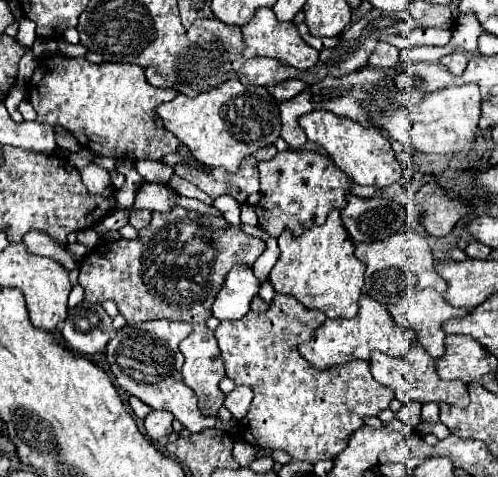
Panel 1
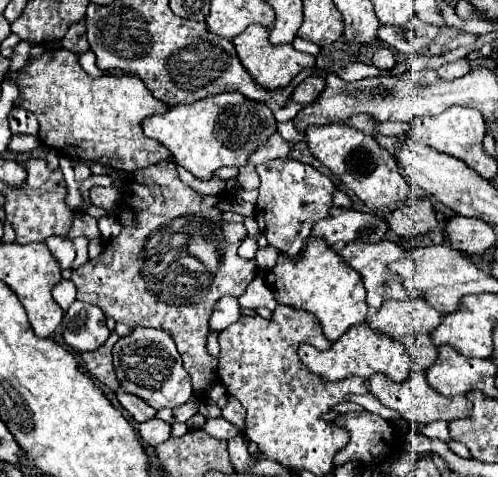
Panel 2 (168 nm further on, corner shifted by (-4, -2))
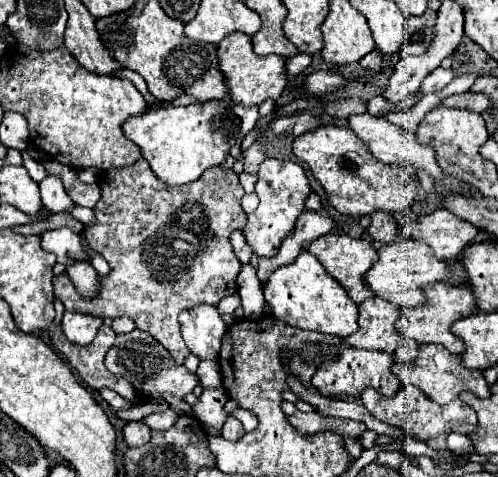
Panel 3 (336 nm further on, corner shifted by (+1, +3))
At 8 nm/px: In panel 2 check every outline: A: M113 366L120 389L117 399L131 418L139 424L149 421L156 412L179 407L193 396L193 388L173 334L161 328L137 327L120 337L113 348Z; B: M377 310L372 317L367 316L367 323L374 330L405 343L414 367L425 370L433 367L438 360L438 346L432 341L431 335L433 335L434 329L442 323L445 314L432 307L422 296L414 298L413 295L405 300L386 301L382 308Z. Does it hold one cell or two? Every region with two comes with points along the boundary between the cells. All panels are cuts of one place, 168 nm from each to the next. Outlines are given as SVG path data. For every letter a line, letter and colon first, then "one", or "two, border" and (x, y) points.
A: two, border (120, 389), (139, 396), (157, 411)
B: one

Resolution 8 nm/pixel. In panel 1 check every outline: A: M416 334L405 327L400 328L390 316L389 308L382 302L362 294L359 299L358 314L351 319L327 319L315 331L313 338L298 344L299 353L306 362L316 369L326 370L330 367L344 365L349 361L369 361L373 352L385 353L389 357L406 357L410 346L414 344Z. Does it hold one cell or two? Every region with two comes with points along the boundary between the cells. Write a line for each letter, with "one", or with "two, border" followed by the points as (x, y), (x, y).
A: one

